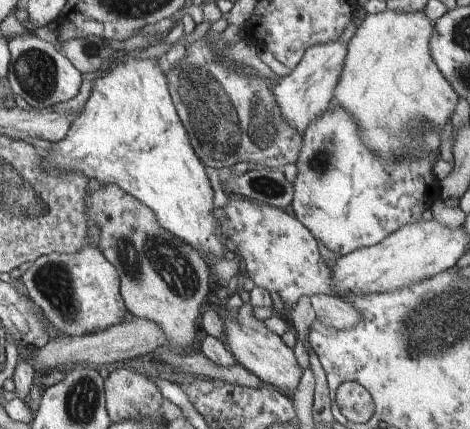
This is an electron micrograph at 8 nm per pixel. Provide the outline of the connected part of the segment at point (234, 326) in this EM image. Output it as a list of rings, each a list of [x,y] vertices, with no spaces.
[[[250,302],[243,303],[236,320],[227,316],[224,308],[219,308],[217,313],[225,323],[225,345],[236,356],[237,363],[241,363],[265,384],[273,385],[289,397],[293,396],[299,386],[303,372],[296,359],[294,349],[288,347],[278,334],[271,332],[265,326],[264,321],[257,320],[253,316],[254,308]]]

